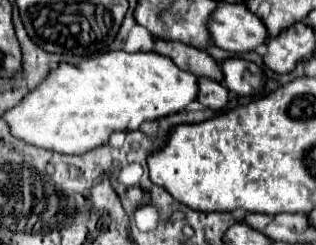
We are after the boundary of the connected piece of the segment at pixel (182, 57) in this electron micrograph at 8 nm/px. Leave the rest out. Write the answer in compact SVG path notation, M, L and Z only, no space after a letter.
M156 39L154 51L160 53L160 55L170 57L180 69L190 71L198 77L208 77L212 81L222 81L224 79L220 65L206 51L188 47L184 43L168 43L168 41L158 41L158 39Z

